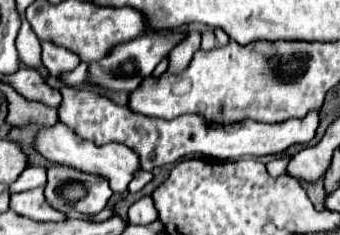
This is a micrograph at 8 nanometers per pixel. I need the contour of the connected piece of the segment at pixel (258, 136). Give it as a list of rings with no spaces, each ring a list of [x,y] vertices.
[[[61,85],[63,103],[59,107],[59,119],[73,127],[83,139],[89,139],[97,145],[105,145],[109,141],[117,141],[129,145],[139,155],[141,169],[153,171],[155,167],[175,163],[185,156],[202,155],[206,160],[214,162],[231,161],[243,155],[265,157],[285,151],[289,145],[307,143],[315,137],[315,129],[319,125],[319,113],[313,111],[305,119],[289,119],[285,123],[261,123],[253,119],[237,121],[231,125],[217,125],[205,121],[201,115],[181,115],[177,119],[165,121],[157,117],[143,117],[133,113],[129,107],[121,107],[111,103],[107,97],[93,91],[75,91],[67,85]]]

